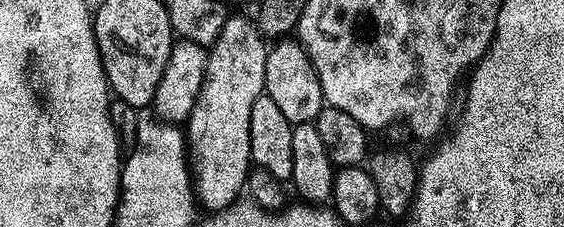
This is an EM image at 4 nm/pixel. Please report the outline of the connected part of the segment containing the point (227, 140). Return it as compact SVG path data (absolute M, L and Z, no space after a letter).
M229 16L218 40L207 51L200 97L186 121L190 183L195 201L199 205L201 202L205 211L224 210L241 197L240 189L241 192L245 189L249 170L254 166L250 152L250 112L254 100L264 93L269 49L265 35L251 17Z

